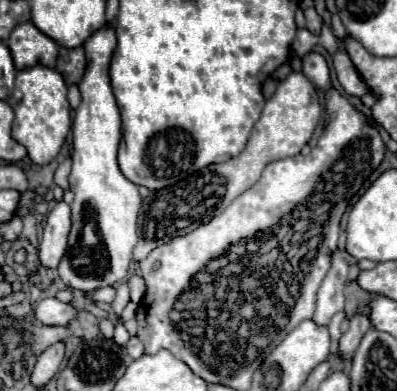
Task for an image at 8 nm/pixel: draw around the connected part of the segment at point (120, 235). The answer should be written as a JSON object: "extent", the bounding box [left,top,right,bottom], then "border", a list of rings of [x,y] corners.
{"extent":[58,26,142,292],"border":[[[104,26],[100,32],[94,32],[84,42],[88,66],[84,72],[84,78],[78,84],[82,102],[74,112],[74,124],[72,124],[74,152],[72,152],[72,172],[68,176],[70,190],[74,194],[72,230],[70,230],[70,238],[68,238],[68,250],[58,264],[58,276],[68,288],[82,290],[82,292],[90,292],[96,288],[104,288],[104,286],[122,282],[124,276],[128,276],[128,268],[132,262],[132,248],[136,246],[136,240],[138,240],[136,228],[138,228],[138,214],[140,214],[142,198],[138,194],[138,186],[132,184],[120,172],[118,162],[116,162],[122,132],[120,132],[120,112],[118,112],[118,106],[116,106],[116,100],[114,100],[114,94],[110,88],[110,76],[108,76],[114,48],[116,48],[116,34],[108,26]]]}

